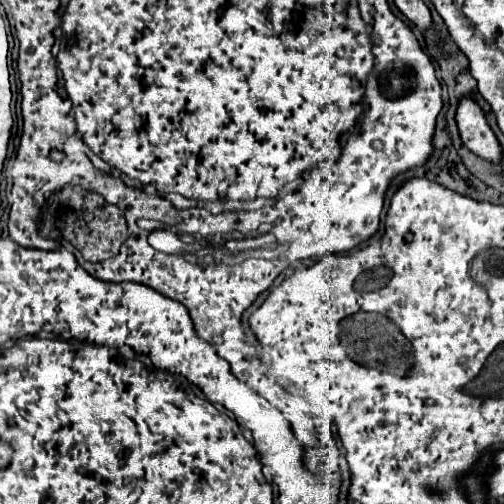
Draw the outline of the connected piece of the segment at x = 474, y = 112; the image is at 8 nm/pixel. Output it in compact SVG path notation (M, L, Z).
M472 98L460 100L458 112L456 112L456 122L460 128L462 144L470 152L474 152L476 156L484 158L490 164L502 162L502 146L498 144L492 128L488 126L480 106Z

